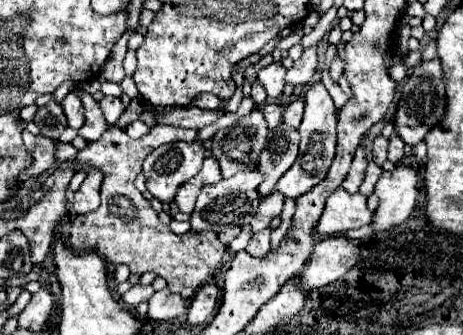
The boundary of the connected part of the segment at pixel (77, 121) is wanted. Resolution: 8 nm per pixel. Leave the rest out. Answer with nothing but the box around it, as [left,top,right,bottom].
[61,93,83,129]

